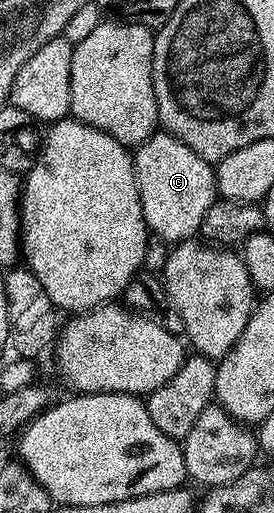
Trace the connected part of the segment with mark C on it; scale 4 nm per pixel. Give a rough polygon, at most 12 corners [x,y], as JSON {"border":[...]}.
{"border":[[165,130],[133,157],[147,229],[197,237],[215,169]]}

